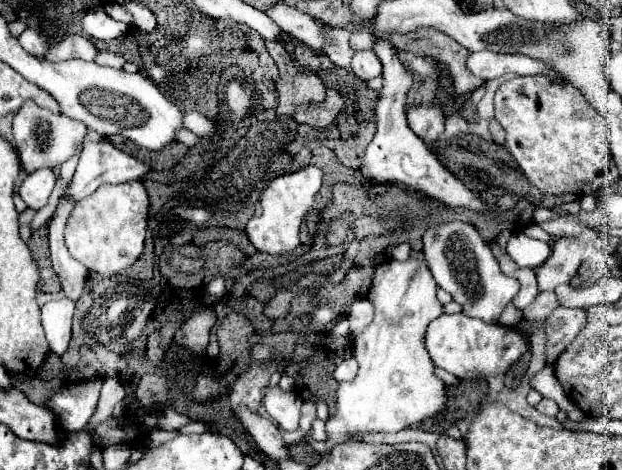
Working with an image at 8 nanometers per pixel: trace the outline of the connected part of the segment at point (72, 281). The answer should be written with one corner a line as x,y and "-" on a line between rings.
64,185
60,203
56,205
54,215
48,221
48,239
50,239
50,259
54,265
54,271
60,279
62,291
66,293
68,299
78,301
88,277
88,269
82,267
74,257
70,257
66,245
64,245
64,227
66,219
70,217
70,211
74,209
74,201
68,197
68,187

